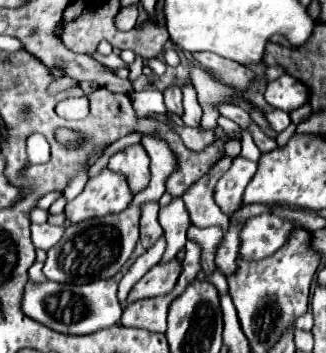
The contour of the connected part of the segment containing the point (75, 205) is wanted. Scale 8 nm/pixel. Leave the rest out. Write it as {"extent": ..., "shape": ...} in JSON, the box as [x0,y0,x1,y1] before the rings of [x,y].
{"extent":[65,168,133,222],"shape":[[[103,168],[93,176],[85,190],[65,206],[65,216],[71,222],[81,222],[95,216],[121,212],[133,200],[133,192],[125,174]]]}

